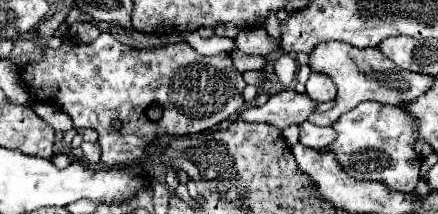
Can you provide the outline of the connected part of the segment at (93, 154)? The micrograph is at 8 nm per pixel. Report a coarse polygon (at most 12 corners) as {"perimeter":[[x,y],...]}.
{"perimeter":[[82,143],[84,161],[94,165],[100,161],[98,143]]}

